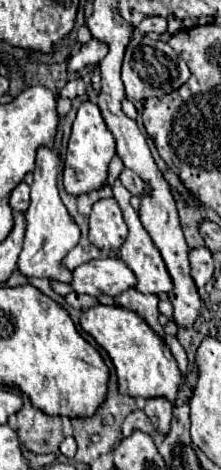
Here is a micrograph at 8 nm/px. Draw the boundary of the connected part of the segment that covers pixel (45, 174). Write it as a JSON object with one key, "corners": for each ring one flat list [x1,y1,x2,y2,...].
{"corners":[[41,147,37,151,37,167,33,171,35,181,31,185,31,205,25,211,25,241,17,267,25,277,45,277,71,283,71,271,63,265,63,259,79,241,79,225,61,203,57,191,57,163,59,159,53,149]]}

